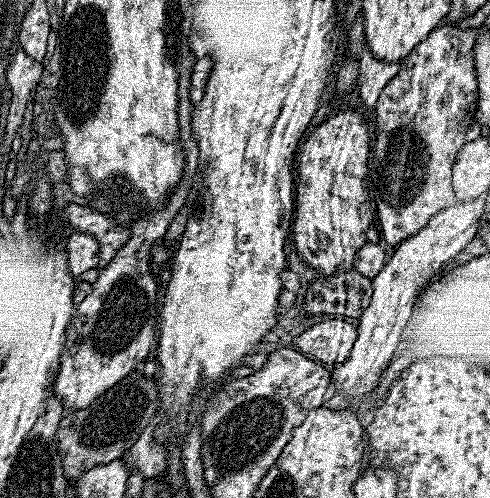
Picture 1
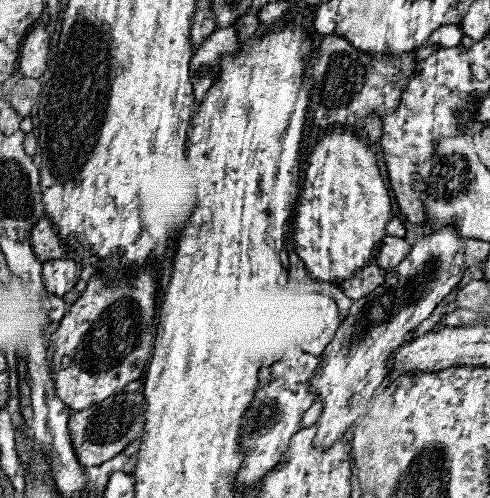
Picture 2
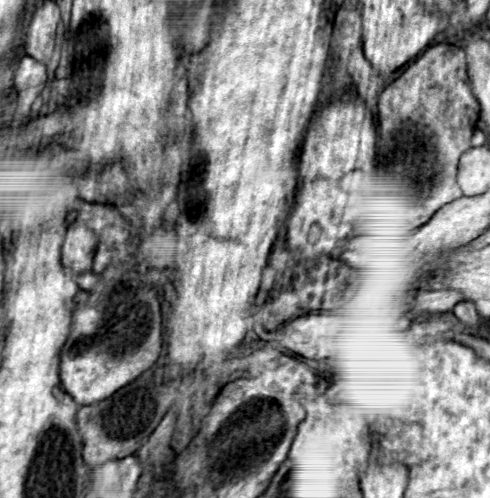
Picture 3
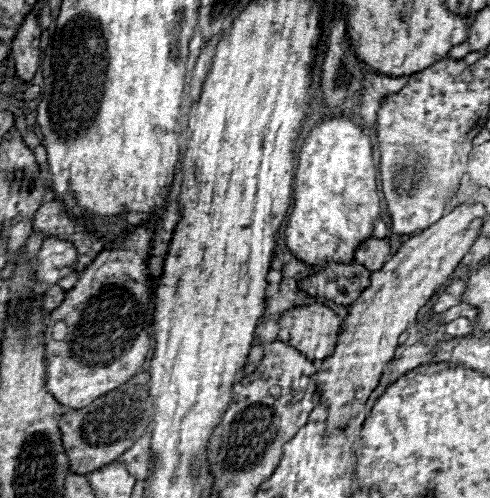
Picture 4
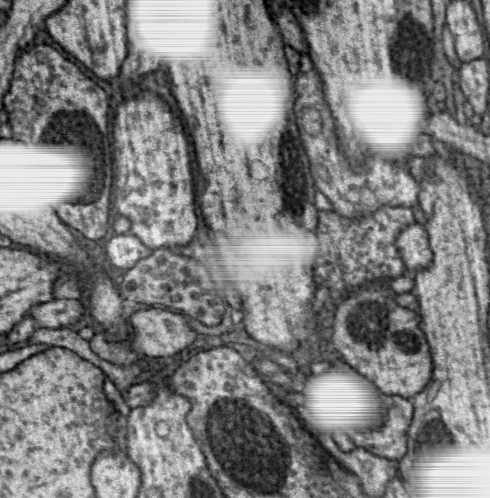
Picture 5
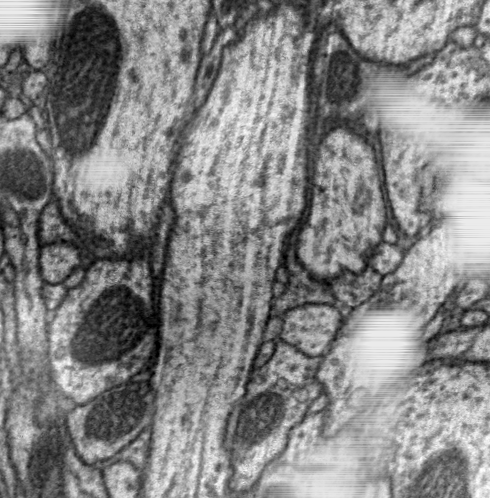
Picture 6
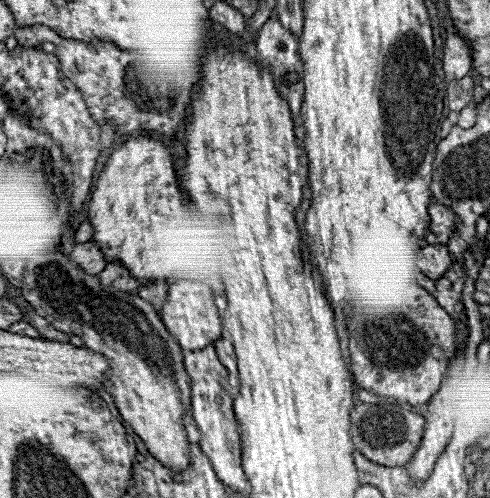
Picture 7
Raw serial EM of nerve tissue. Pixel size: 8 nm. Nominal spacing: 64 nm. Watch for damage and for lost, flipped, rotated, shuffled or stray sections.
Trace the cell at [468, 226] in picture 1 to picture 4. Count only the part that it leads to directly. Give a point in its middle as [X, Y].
[367, 342]

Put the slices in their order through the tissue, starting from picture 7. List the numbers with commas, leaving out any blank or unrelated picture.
7, 2, 6, 4, 1, 3, 5

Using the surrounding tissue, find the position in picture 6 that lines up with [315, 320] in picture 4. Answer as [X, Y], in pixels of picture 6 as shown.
[321, 322]

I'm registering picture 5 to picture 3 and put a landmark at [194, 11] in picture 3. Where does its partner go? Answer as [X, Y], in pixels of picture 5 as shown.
[288, 5]

